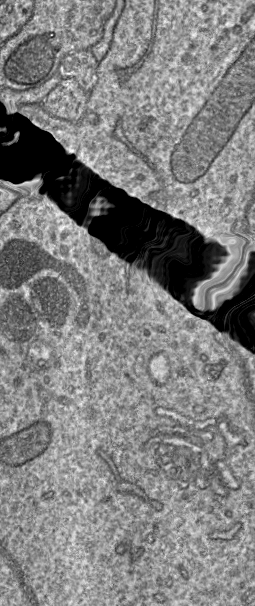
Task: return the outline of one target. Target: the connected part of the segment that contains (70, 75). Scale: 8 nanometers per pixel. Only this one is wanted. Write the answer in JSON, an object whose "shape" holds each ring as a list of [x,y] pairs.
{"shape":[[[90,50],[73,52],[60,62],[56,74],[64,79],[74,79],[86,94],[90,94],[96,82],[98,63]]]}

